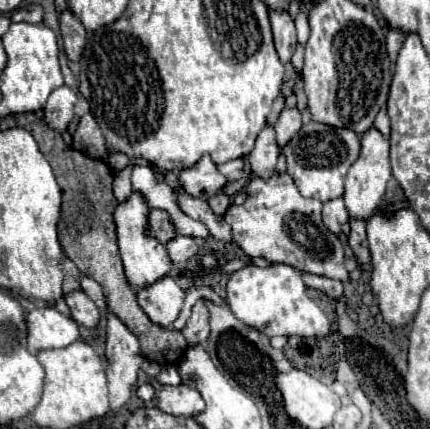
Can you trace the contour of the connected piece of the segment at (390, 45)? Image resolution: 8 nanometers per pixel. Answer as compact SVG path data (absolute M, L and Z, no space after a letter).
M389 30L389 34L387 34L387 54L389 54L391 66L395 64L397 54L399 54L399 48L401 48L403 42L405 42L405 34L403 34L403 32L399 32L399 30Z

